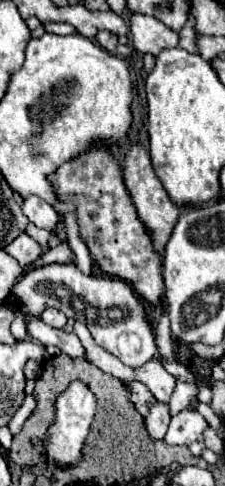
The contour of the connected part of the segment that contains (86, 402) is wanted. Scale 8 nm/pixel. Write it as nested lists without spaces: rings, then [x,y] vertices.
[[[75,381],[69,385],[69,389],[65,393],[61,393],[55,407],[57,407],[57,417],[51,425],[51,437],[47,443],[47,453],[53,457],[55,463],[69,467],[69,465],[75,465],[81,457],[81,447],[83,447],[83,441],[89,433],[89,427],[91,427],[91,421],[95,415],[95,397],[83,383]]]

